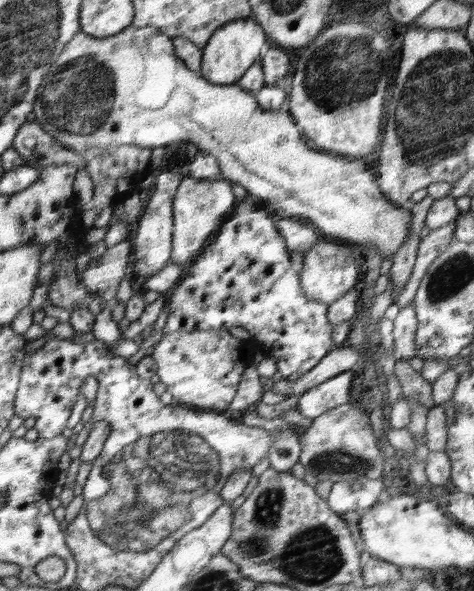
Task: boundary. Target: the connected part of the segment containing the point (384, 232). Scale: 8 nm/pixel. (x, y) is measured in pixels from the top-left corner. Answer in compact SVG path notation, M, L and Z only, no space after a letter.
M130 27L124 32L118 33L116 36L98 40L80 31L70 41L66 49L63 50L58 60L50 65L50 69L48 69L47 75L45 76L45 81L36 93L37 101L33 108L34 115L36 115L34 121L38 122L44 128L44 132L52 134L52 137L61 145L72 149L81 159L91 149L107 149L110 145L132 145L154 149L166 146L174 141L188 142L194 145L198 151L206 151L217 160L218 166L220 166L222 171L222 178L234 181L234 183L242 185L248 193L252 193L252 195L256 195L260 199L266 199L266 201L274 203L276 205L276 211L286 211L287 218L295 218L294 215L306 217L308 221L312 221L316 225L319 233L325 238L344 239L344 242L352 244L368 243L368 245L374 245L376 247L378 255L382 255L382 258L391 259L394 253L397 253L398 249L405 244L406 237L409 237L410 217L412 217L410 204L402 206L394 204L394 201L390 200L390 197L386 196L386 193L382 193L381 185L378 185L374 181L374 175L370 171L364 171L364 173L358 173L358 175L350 175L346 179L340 179L340 165L336 165L336 163L340 163L340 157L330 155L326 151L318 153L318 151L312 151L312 149L306 147L306 143L302 141L302 133L298 129L298 124L296 124L293 114L288 110L288 97L282 102L282 106L278 110L266 110L258 105L256 95L243 89L242 86L238 86L237 84L230 86L213 85L212 82L206 81L205 78L198 77L196 72L190 71L190 68L178 67L178 57L173 43L166 35L156 35L156 37L148 37L146 39L146 37L142 37L142 28Z

